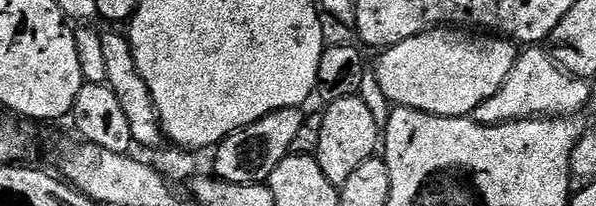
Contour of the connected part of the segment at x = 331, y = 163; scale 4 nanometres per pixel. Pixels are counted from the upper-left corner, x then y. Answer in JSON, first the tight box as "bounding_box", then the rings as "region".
{"bounding_box":[316,96,380,188],"region":[[[357,96],[336,100],[329,103],[325,109],[321,111],[322,123],[316,157],[320,164],[320,172],[328,176],[332,185],[340,188],[344,180],[348,180],[348,176],[352,176],[352,172],[356,172],[356,168],[364,164],[364,160],[379,153],[380,124],[372,116],[368,104],[364,104],[364,100]]]}

